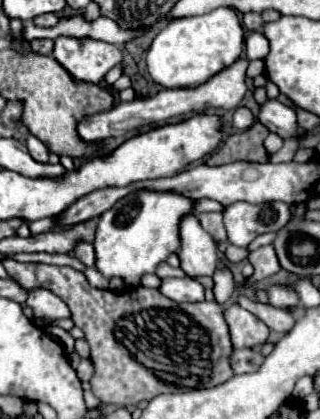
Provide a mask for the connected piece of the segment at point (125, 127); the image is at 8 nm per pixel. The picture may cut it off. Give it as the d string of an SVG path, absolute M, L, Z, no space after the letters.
M251 33L247 37L245 45L247 45L247 59L237 59L233 65L229 65L229 69L223 69L221 73L211 77L205 85L199 85L195 89L165 89L165 91L161 91L153 97L147 97L147 99L137 97L133 101L121 101L115 107L111 107L109 111L101 111L101 113L83 117L77 123L79 139L85 141L85 143L95 143L95 141L103 141L103 139L109 139L109 137L123 137L123 135L139 129L139 127L163 123L169 117L191 113L191 111L205 111L205 109L211 109L211 107L235 109L245 95L245 69L247 69L249 61L263 59L269 53L269 41L261 33Z

